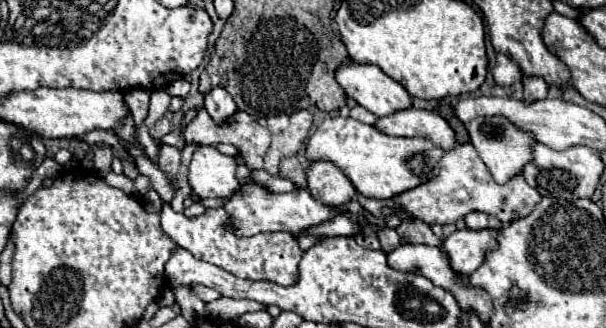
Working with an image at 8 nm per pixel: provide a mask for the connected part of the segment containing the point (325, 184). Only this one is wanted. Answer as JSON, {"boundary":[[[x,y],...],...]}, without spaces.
{"boundary":[[[313,161],[307,171],[309,191],[325,205],[339,207],[357,195],[349,177],[331,161]]]}

